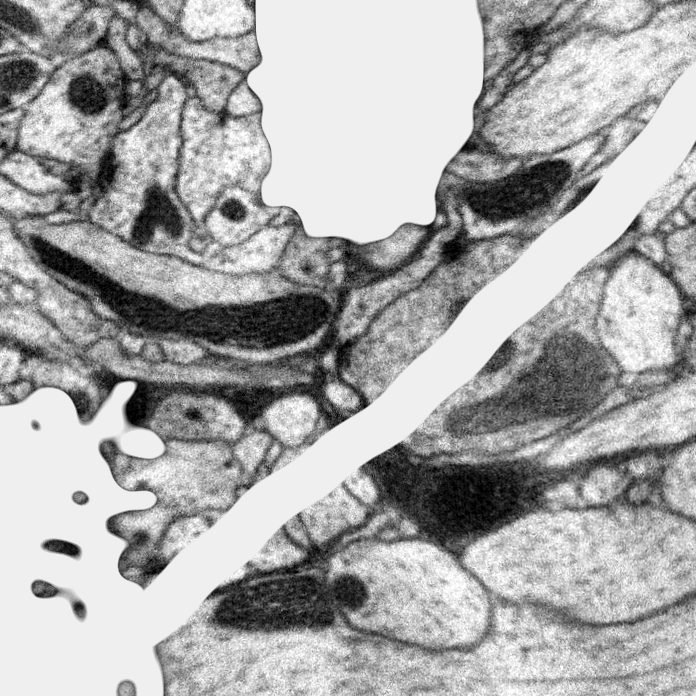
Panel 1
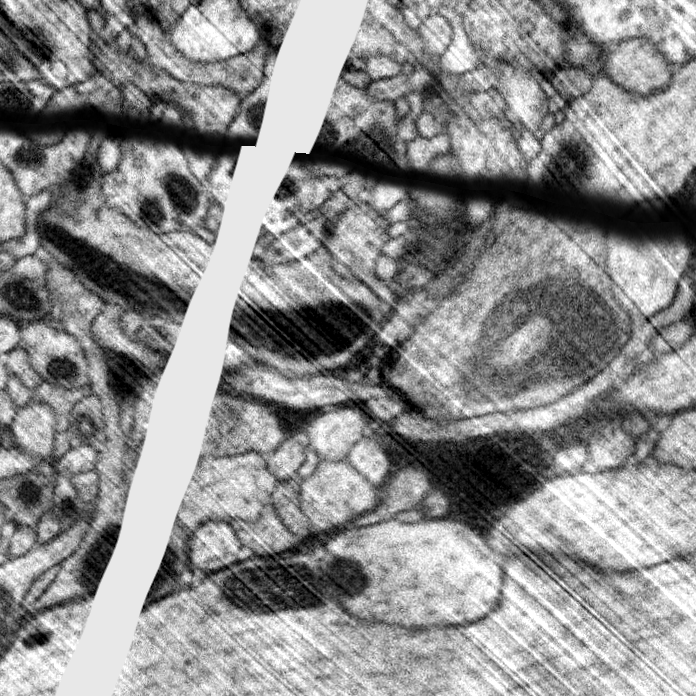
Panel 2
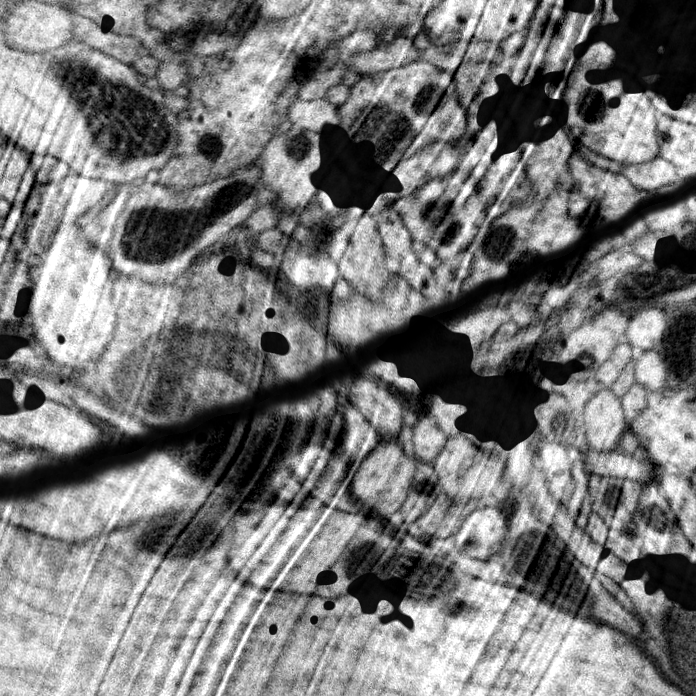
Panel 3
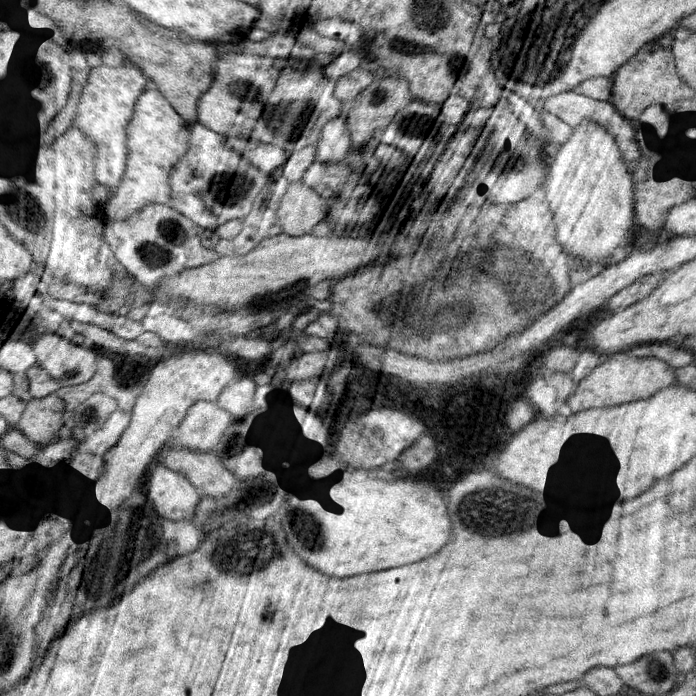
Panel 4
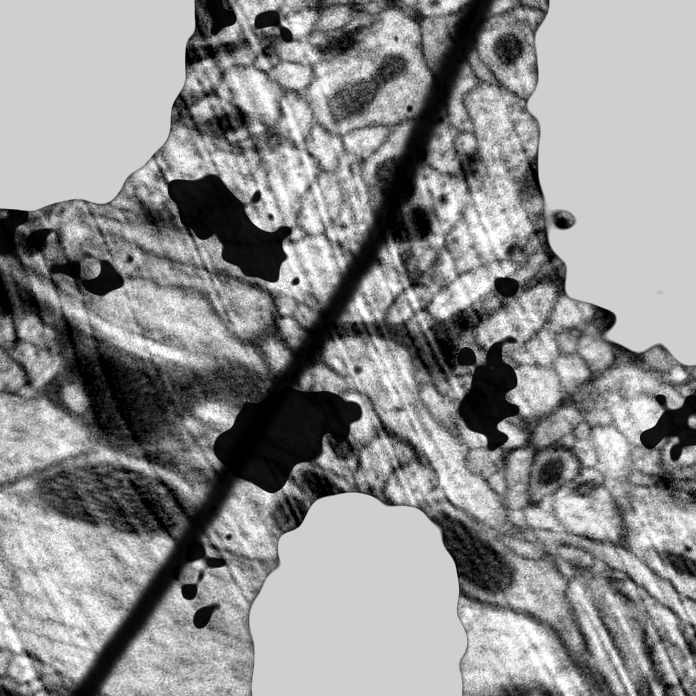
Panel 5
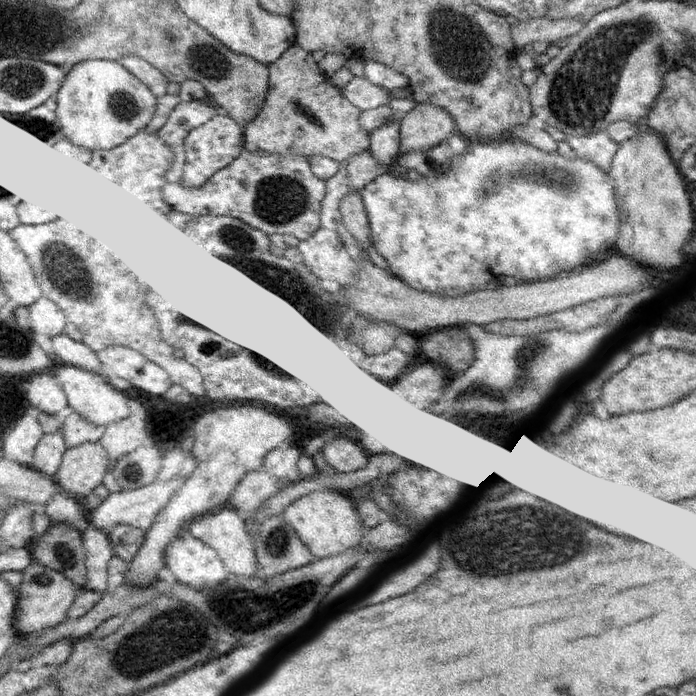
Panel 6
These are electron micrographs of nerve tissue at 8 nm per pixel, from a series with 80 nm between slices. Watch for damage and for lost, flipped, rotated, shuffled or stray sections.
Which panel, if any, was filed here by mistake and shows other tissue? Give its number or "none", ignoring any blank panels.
none

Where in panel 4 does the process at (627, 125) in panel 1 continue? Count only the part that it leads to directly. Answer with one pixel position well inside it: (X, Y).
(572, 109)

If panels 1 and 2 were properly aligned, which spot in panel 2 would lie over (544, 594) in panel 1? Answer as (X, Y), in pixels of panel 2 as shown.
(559, 558)

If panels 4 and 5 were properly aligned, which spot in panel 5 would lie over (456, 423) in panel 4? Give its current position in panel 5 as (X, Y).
(162, 407)

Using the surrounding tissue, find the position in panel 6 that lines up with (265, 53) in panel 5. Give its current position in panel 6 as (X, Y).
(406, 95)

